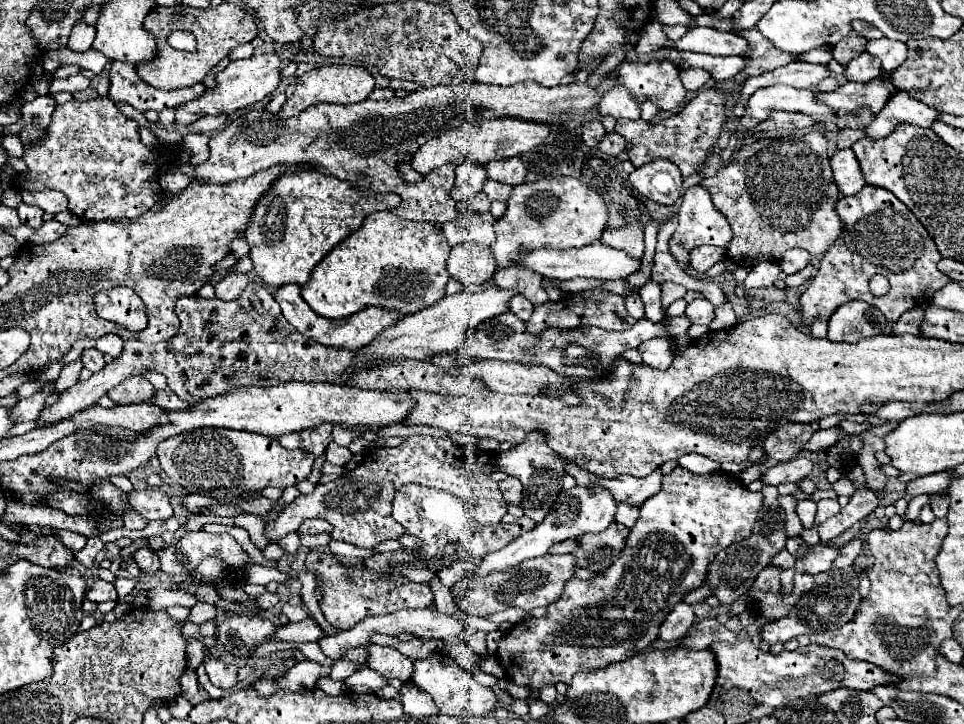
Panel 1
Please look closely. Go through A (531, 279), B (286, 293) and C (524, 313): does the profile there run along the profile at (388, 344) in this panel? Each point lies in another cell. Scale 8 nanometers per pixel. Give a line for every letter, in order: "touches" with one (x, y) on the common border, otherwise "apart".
A: touches (506, 288)
B: touches (380, 333)
C: touches (511, 300)

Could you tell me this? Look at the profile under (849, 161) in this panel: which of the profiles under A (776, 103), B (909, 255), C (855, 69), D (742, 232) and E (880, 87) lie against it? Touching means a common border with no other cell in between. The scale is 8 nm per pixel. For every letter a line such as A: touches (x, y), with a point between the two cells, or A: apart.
A: apart
B: touches (853, 194)
C: apart
D: touches (833, 178)
E: apart

